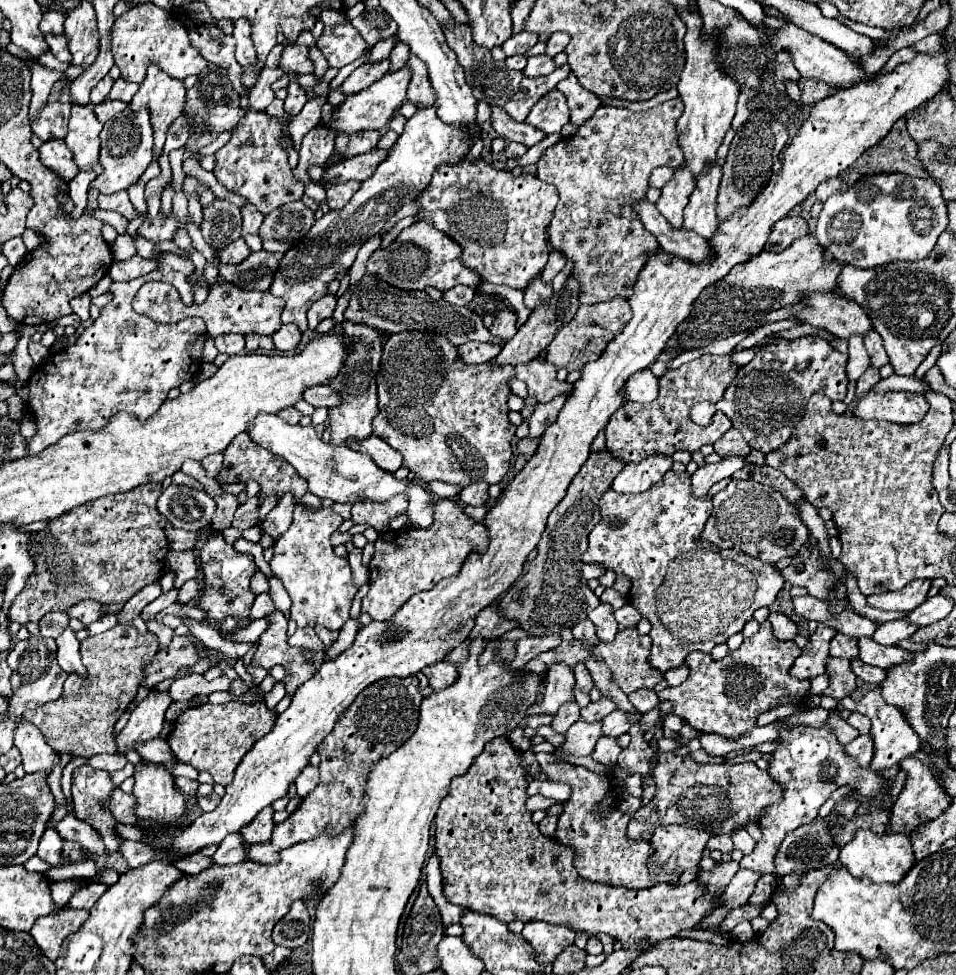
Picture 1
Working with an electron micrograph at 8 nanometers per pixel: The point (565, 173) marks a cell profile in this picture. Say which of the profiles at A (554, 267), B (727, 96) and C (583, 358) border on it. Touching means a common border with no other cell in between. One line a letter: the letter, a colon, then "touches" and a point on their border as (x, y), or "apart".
A: touches (560, 253)
B: touches (677, 129)
C: touches (605, 301)

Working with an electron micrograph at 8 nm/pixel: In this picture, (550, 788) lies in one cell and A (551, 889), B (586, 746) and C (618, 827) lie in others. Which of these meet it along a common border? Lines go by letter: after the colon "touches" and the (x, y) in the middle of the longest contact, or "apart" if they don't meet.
A: touches (526, 788)
B: apart
C: touches (566, 784)

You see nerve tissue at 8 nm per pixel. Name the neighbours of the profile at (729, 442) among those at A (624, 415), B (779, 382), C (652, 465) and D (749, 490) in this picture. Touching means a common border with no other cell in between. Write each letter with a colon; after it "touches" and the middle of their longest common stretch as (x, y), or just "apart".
A: touches (721, 436)
B: touches (743, 437)
C: apart
D: apart

